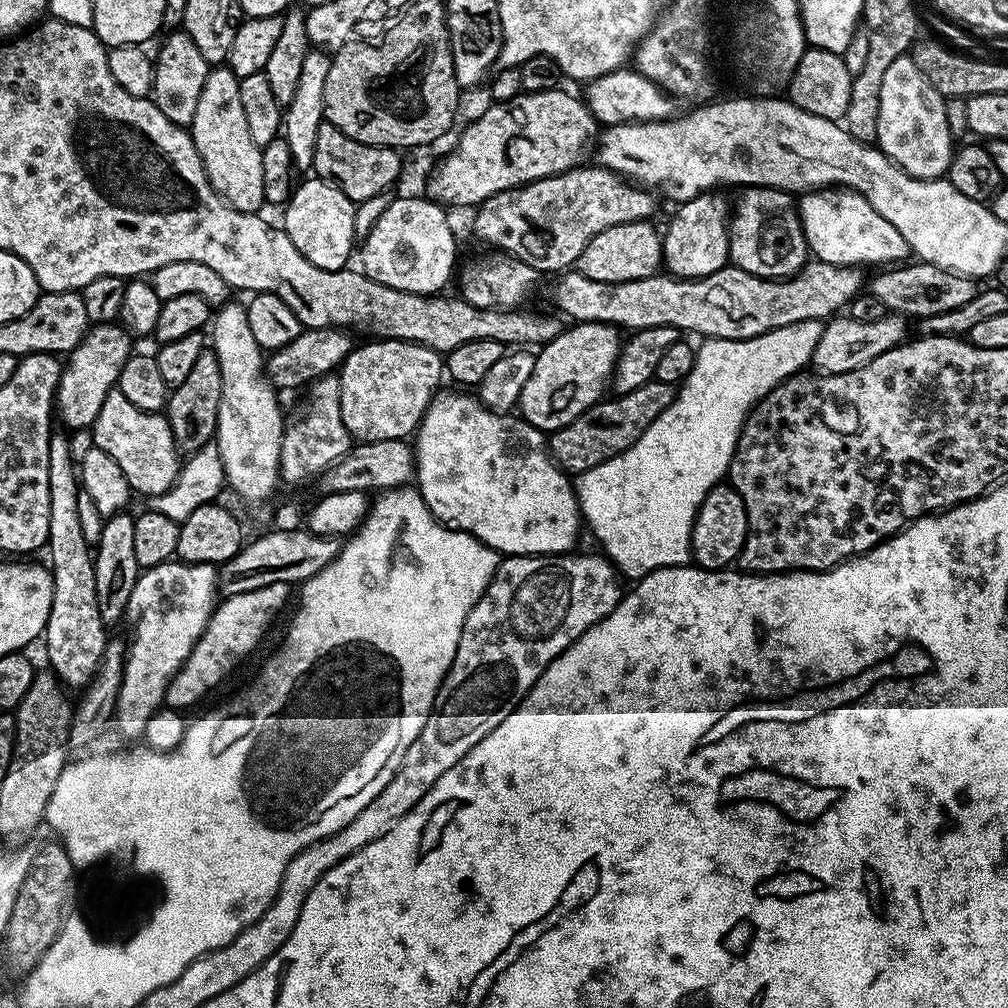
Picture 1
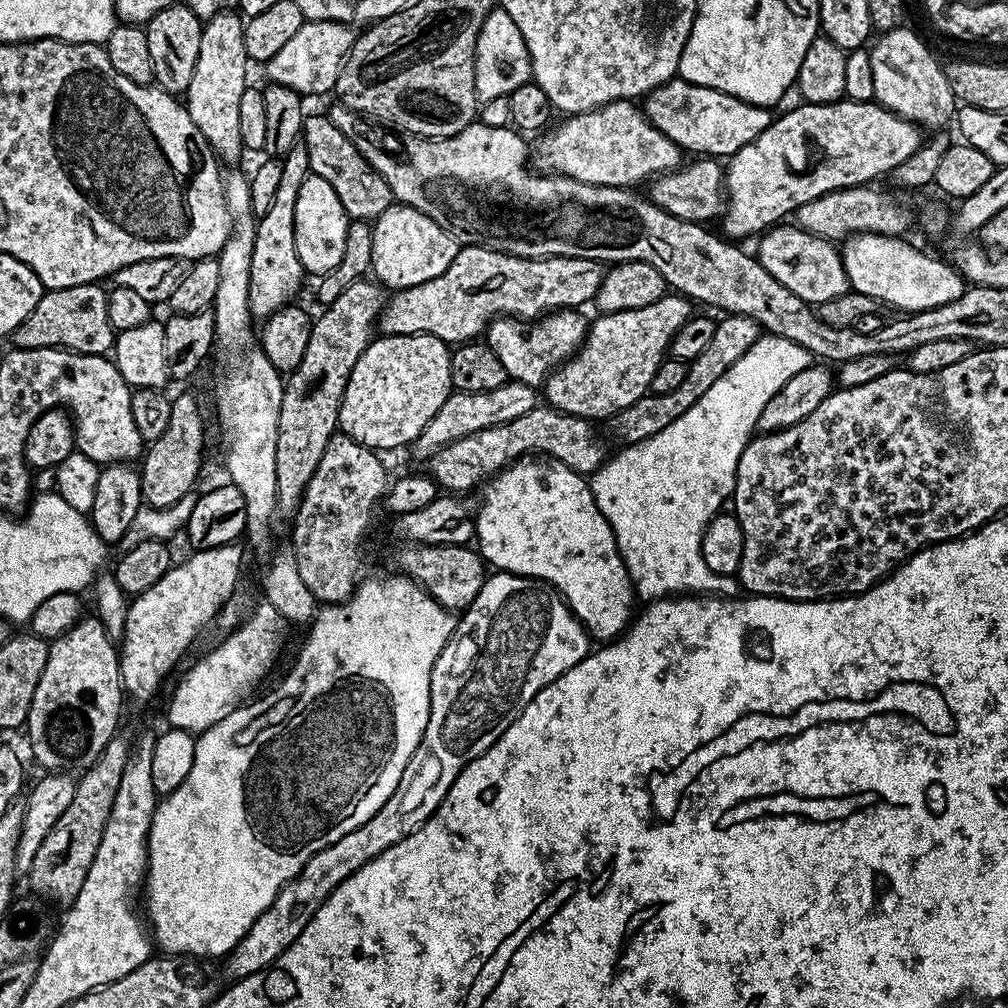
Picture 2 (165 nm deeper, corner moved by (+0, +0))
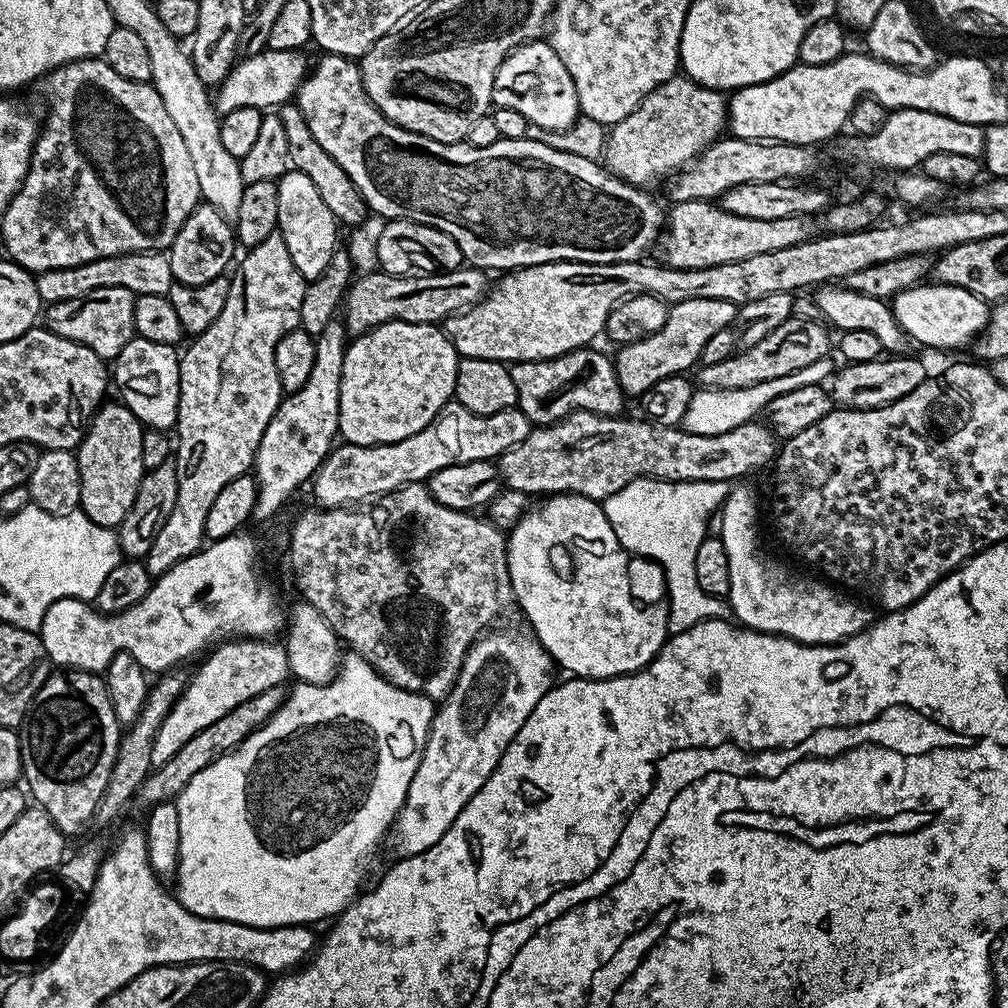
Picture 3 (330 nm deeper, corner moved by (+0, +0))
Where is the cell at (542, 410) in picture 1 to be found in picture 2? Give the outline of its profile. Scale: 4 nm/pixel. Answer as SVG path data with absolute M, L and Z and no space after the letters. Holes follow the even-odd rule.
M665 294L658 298L658 302L650 302L650 306L642 306L638 310L618 310L597 315L597 320L593 319L589 323L588 333L580 349L544 381L543 399L545 396L548 399L545 401L560 412L589 422L604 419L607 421L617 416L622 410L626 410L626 406L634 406L638 398L649 395L654 370L658 370L658 366L669 355L673 338L693 314L693 305L685 297L679 294Z

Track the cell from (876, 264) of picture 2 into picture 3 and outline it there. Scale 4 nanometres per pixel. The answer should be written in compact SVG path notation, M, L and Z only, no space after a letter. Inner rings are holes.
M921 282L891 297L890 307L905 337L917 340L928 348L964 348L973 343L988 325L989 301L962 290L962 286L950 286L939 282Z

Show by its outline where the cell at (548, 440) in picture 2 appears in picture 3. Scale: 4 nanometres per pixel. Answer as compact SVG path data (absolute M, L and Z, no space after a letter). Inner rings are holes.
M571 412L569 416L559 420L556 424L546 424L543 426L533 427L531 434L526 437L518 446L514 446L510 450L506 450L498 458L498 475L502 481L504 488L513 488L514 490L522 490L529 494L559 494L569 492L575 496L585 496L591 500L604 501L610 498L610 494L618 494L618 490L622 490L622 486L626 486L630 482L640 480L643 476L650 476L653 480L672 480L676 484L678 482L718 482L726 480L736 482L739 476L748 476L751 472L756 472L759 468L767 469L769 465L775 461L778 455L778 437L771 427L764 422L749 422L742 426L734 426L734 430L726 430L722 434L714 434L707 436L706 434L694 434L693 432L685 432L683 427L667 428L661 424L653 424L647 419L640 420L624 420L623 415L619 416L599 416L597 412Z

